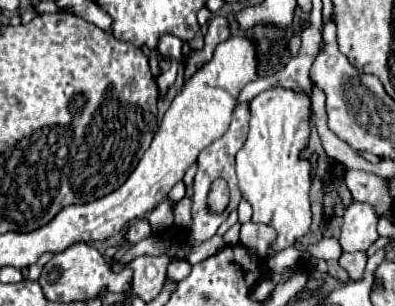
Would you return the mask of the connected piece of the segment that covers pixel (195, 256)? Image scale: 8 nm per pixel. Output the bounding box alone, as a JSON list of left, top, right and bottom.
[187,234,225,266]

